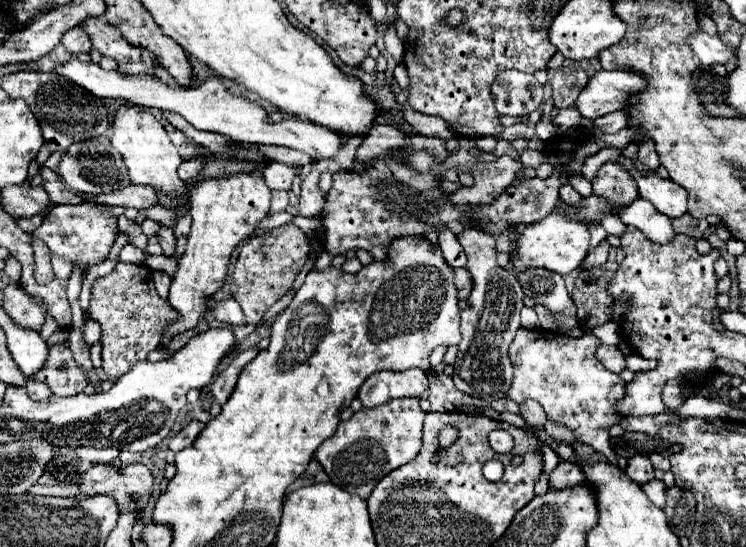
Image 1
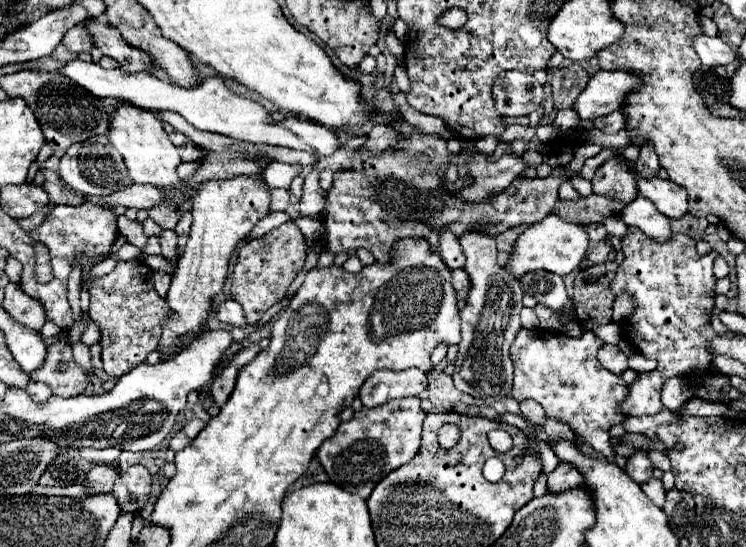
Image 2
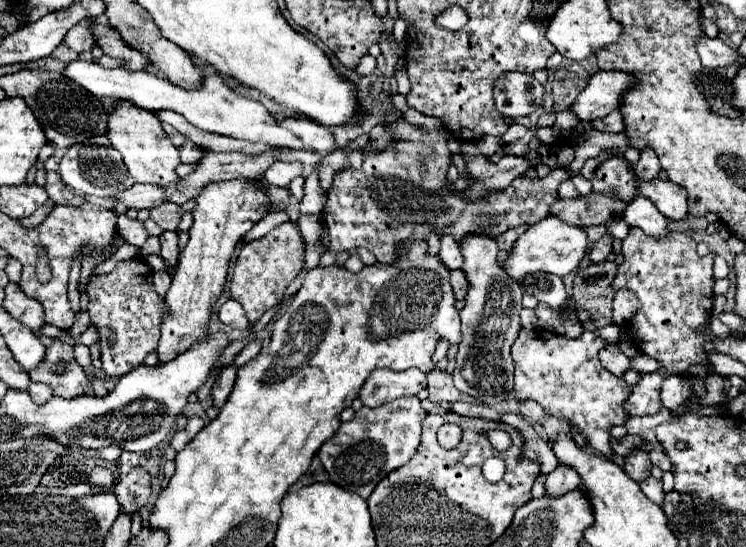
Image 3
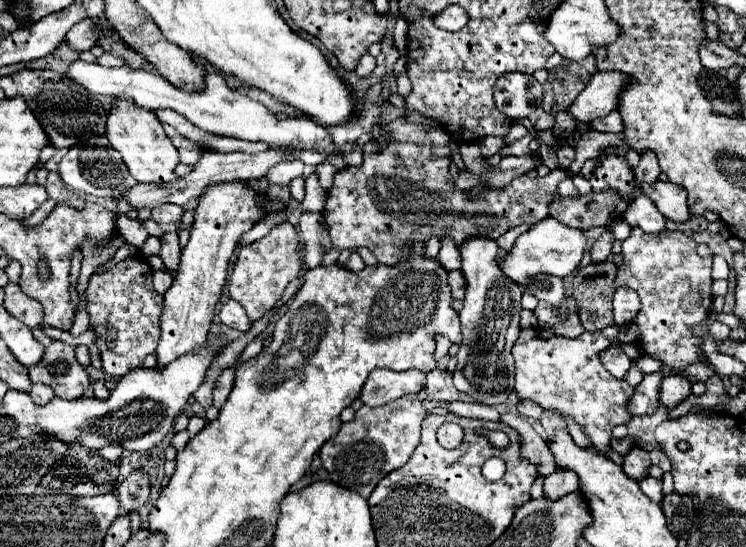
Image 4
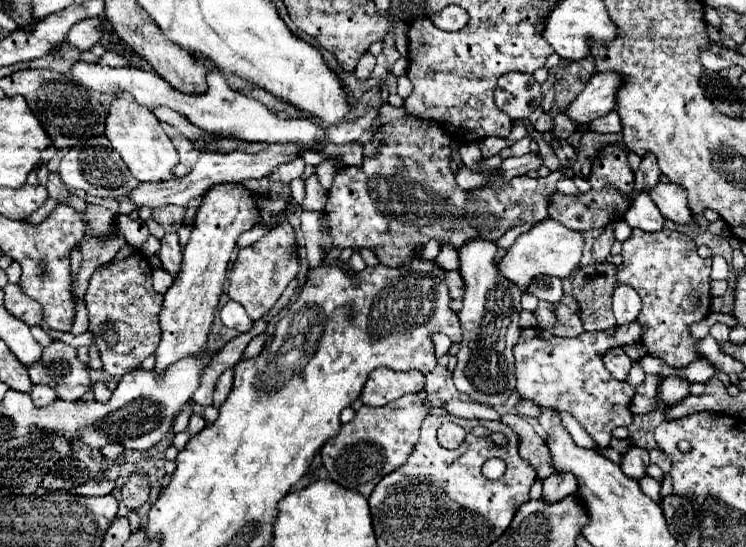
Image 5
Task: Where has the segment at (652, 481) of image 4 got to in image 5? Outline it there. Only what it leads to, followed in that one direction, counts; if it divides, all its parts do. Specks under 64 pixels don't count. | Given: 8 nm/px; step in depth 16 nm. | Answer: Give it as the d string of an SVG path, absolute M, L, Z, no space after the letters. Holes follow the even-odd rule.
M642 476L640 480L638 480L638 484L640 484L640 488L652 498L652 500L660 500L660 482L658 480L654 480L654 478L650 478L650 476Z

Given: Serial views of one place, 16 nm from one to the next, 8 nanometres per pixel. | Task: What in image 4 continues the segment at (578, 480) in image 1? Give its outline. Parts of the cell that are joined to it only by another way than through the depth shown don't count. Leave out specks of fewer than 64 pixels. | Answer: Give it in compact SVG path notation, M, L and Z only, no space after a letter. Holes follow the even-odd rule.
M552 472L544 480L546 500L560 500L562 496L576 492L576 490L578 490L578 482L576 482L576 476L572 476L572 472Z

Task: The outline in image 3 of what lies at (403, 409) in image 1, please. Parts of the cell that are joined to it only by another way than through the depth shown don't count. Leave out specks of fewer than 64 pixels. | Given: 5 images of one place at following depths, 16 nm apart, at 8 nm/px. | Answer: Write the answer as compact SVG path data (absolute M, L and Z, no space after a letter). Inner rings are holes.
M406 396L378 408L364 406L358 410L354 420L344 422L338 434L326 440L318 452L330 480L362 498L368 498L386 474L404 466L412 458L420 444L420 430L426 414L428 412L420 406L418 396Z

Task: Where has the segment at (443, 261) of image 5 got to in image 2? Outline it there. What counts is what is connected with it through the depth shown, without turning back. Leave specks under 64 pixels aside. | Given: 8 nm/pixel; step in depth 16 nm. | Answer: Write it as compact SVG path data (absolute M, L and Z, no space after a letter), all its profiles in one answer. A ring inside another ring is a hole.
M450 232L440 234L440 256L448 268L464 266L464 254L460 252L460 242Z

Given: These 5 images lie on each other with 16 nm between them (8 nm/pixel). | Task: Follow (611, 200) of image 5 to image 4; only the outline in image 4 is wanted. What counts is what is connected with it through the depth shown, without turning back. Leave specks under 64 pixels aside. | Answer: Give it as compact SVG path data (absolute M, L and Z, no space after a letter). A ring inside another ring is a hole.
M592 190L588 194L578 194L576 198L556 194L550 204L550 216L570 228L588 230L594 226L606 226L612 218L622 218L628 204L628 200L612 190Z

